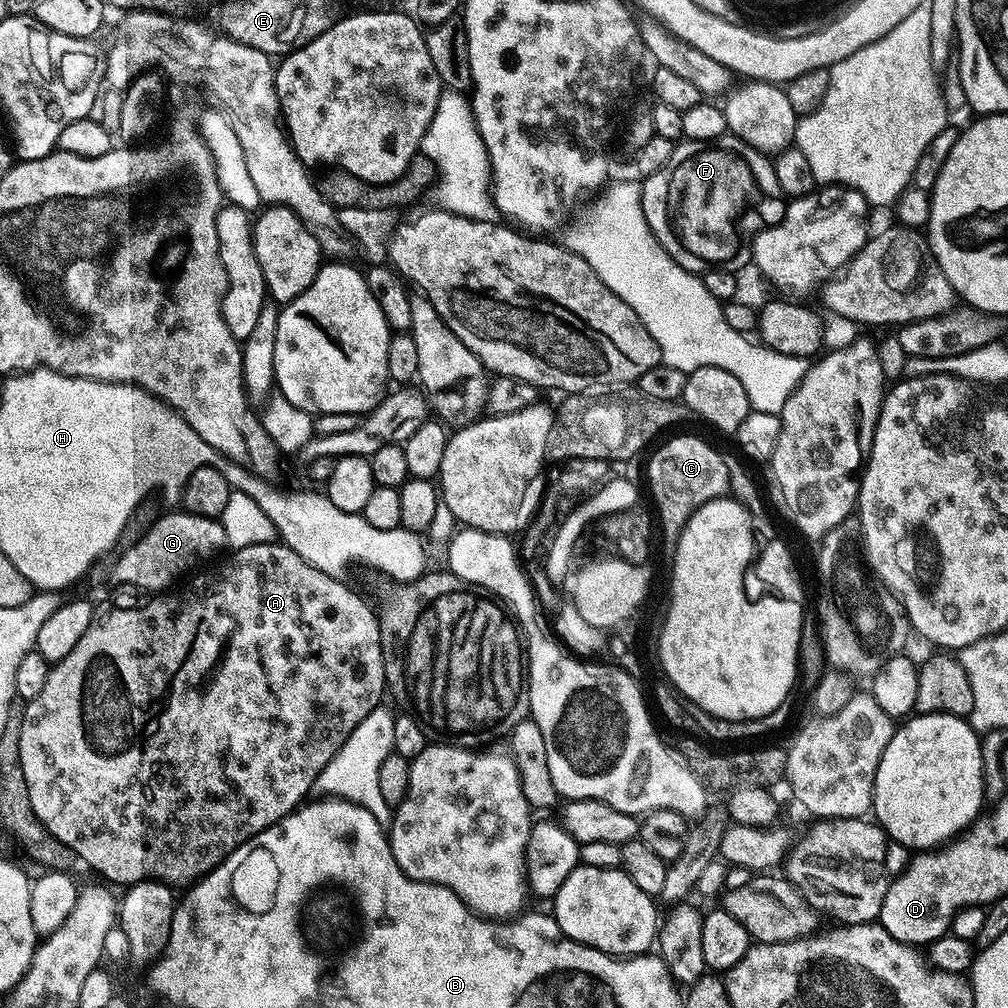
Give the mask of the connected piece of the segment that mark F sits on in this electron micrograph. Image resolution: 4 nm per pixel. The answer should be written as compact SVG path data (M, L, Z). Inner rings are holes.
M731 134L713 140L684 140L677 143L674 154L670 154L670 162L666 162L658 174L650 174L643 181L640 193L642 210L654 238L658 238L674 262L681 264L687 272L697 274L708 272L711 268L739 273L740 268L749 267L752 264L750 241L753 230L761 227L763 204L775 196L784 196L782 186L778 186L778 178L774 178L772 160Z

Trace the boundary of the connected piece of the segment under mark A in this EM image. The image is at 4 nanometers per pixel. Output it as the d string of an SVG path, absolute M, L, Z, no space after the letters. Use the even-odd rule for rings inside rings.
M283 542L237 548L231 554L233 555L231 560L224 560L217 568L212 568L209 572L194 577L192 584L186 585L181 592L172 590L167 594L156 594L148 598L145 604L138 605L137 608L116 608L113 612L106 613L101 620L100 617L93 619L92 625L86 630L86 634L82 634L81 640L74 646L74 650L70 650L70 654L66 654L66 658L55 661L49 667L48 677L41 692L38 693L38 698L29 700L24 705L18 750L20 751L22 774L26 778L26 786L30 794L30 806L34 806L34 814L38 814L42 826L46 826L46 830L50 830L50 834L54 834L54 838L58 838L58 842L70 846L70 850L74 850L77 861L81 865L89 864L100 875L97 877L103 878L109 885L131 886L143 880L154 879L169 886L177 886L176 884L188 886L211 872L234 849L245 844L251 836L257 836L262 830L276 824L283 816L289 816L301 804L305 803L307 796L304 795L315 789L318 774L322 774L322 770L328 765L330 758L334 758L334 754L338 754L338 750L342 750L342 742L346 742L346 738L350 738L350 734L354 734L354 726L358 726L358 722L362 722L362 718L366 718L366 714L370 714L370 710L381 707L383 700L380 699L386 696L380 622L374 608L372 612L371 606L354 589L347 588L343 584L345 582L343 579L310 566L310 562L306 562L301 556L294 554L294 550L290 550L288 545Z

